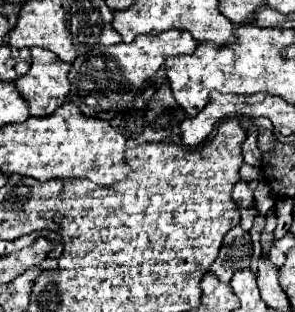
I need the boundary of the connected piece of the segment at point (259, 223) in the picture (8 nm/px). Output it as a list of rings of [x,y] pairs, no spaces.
[[[258,211],[256,212],[256,214],[257,215],[255,217],[254,224],[253,224],[251,230],[249,231],[249,233],[251,236],[252,243],[255,246],[259,246],[260,236],[265,227],[266,219],[264,217],[261,217],[259,215]]]

